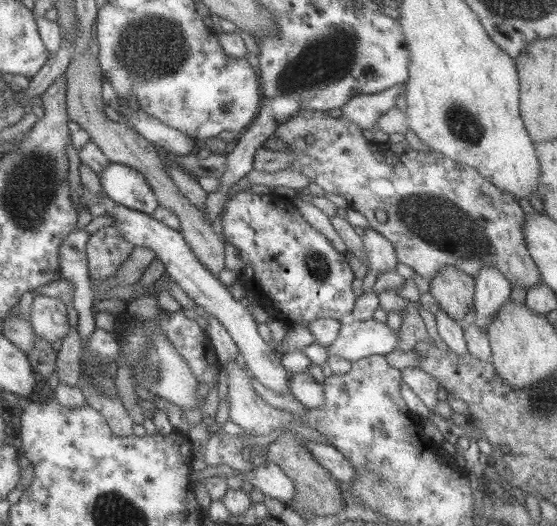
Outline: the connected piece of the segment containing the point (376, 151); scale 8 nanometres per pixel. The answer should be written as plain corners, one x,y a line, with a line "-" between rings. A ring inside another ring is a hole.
301,110
301,112
293,114
289,120
283,120
283,122
273,130
273,137
280,138
282,142
286,144
287,149
284,152
275,151
277,156
273,156
273,152
267,152
267,154
263,154
263,158
254,158
252,160
253,169
265,172
273,172
281,169
299,171
309,179
309,182
315,182
315,184
319,185
324,192
331,192
331,194
343,196
347,206
357,210
357,212
360,212
366,218
369,228
381,234
383,238
386,238
393,245
398,262
409,266
409,268
413,269
417,275
420,275
428,283
430,283
430,279
434,278
435,274
445,266
453,266
461,273
474,278
474,276
479,273
481,267
485,265
497,267
499,273
503,274
504,278
512,285
512,288
514,286
523,285
525,289
528,289
535,284
541,283
535,263
529,256
529,252
527,252
527,246
525,246
523,236
523,217
525,217
525,215
521,211
519,204
517,204
517,200
511,197
511,194
499,191
495,185
492,185
491,182
479,175
471,166
461,165
433,149
421,153
409,148
405,140
399,143
389,143
389,141
385,141
381,144
375,143
373,140
368,142
363,137
361,131
362,129
359,128
355,122
349,122
349,120
343,120
343,118
340,117
332,118
328,115
324,115
323,111
-
377,208
385,211
385,222
378,222
375,219
374,212

